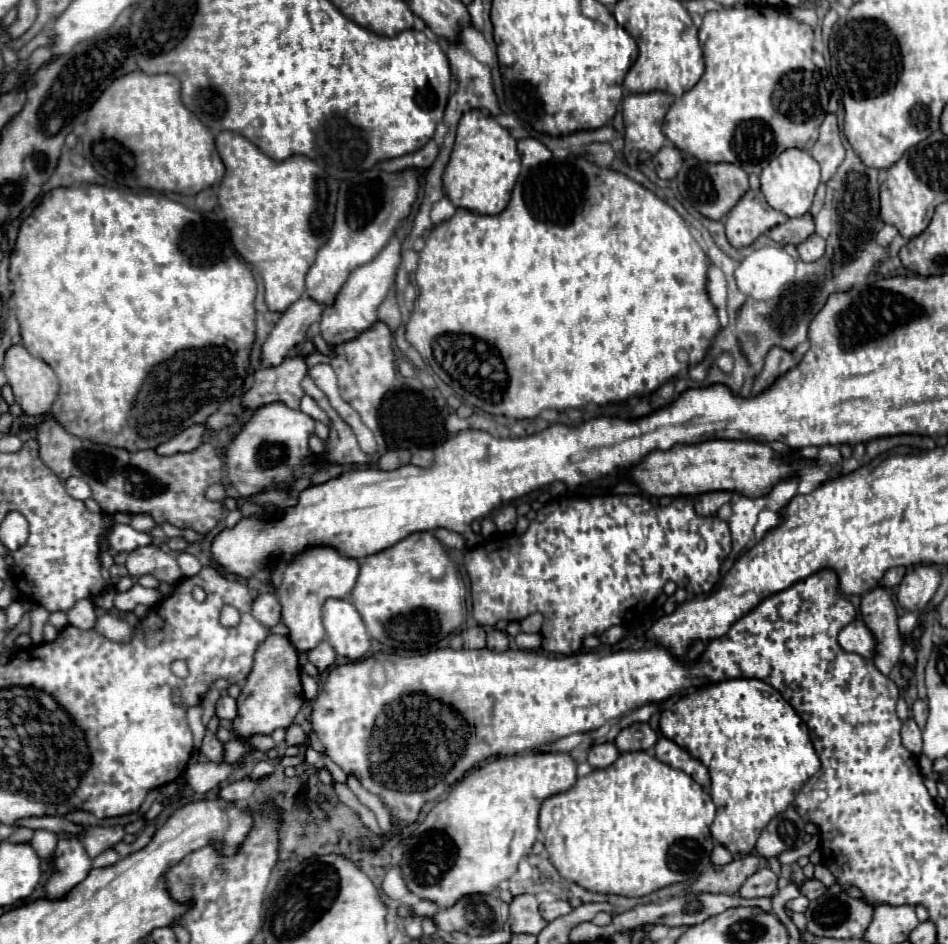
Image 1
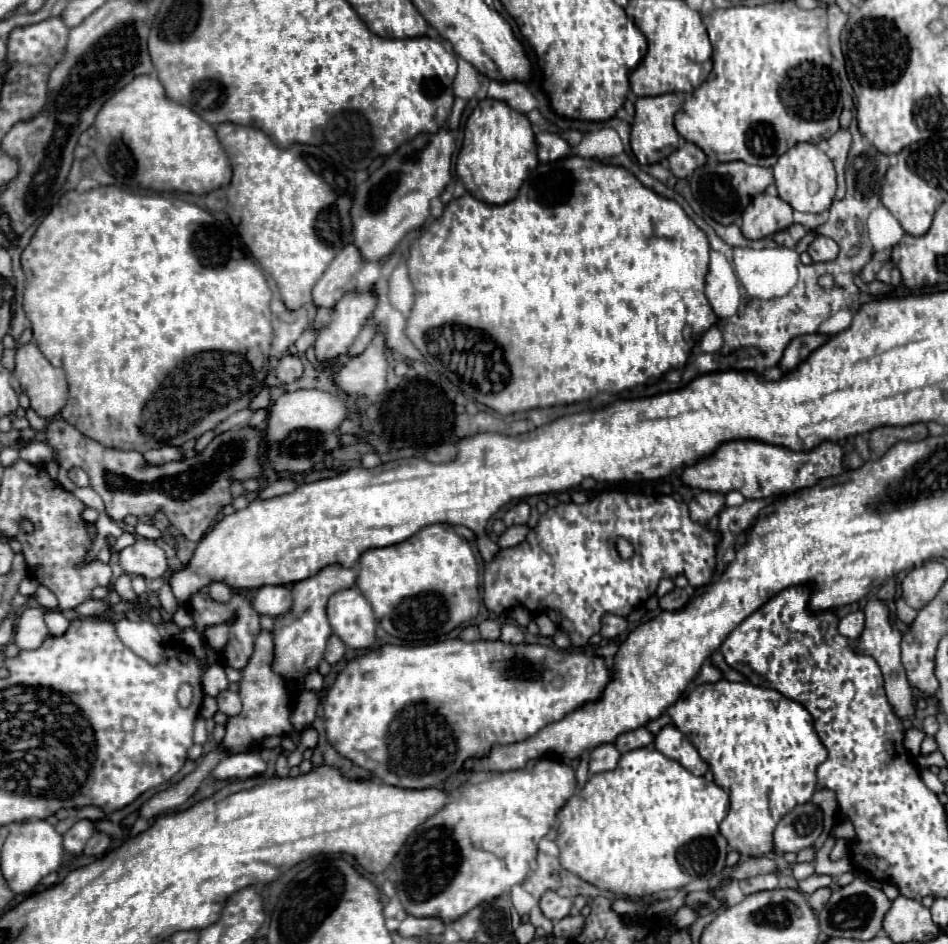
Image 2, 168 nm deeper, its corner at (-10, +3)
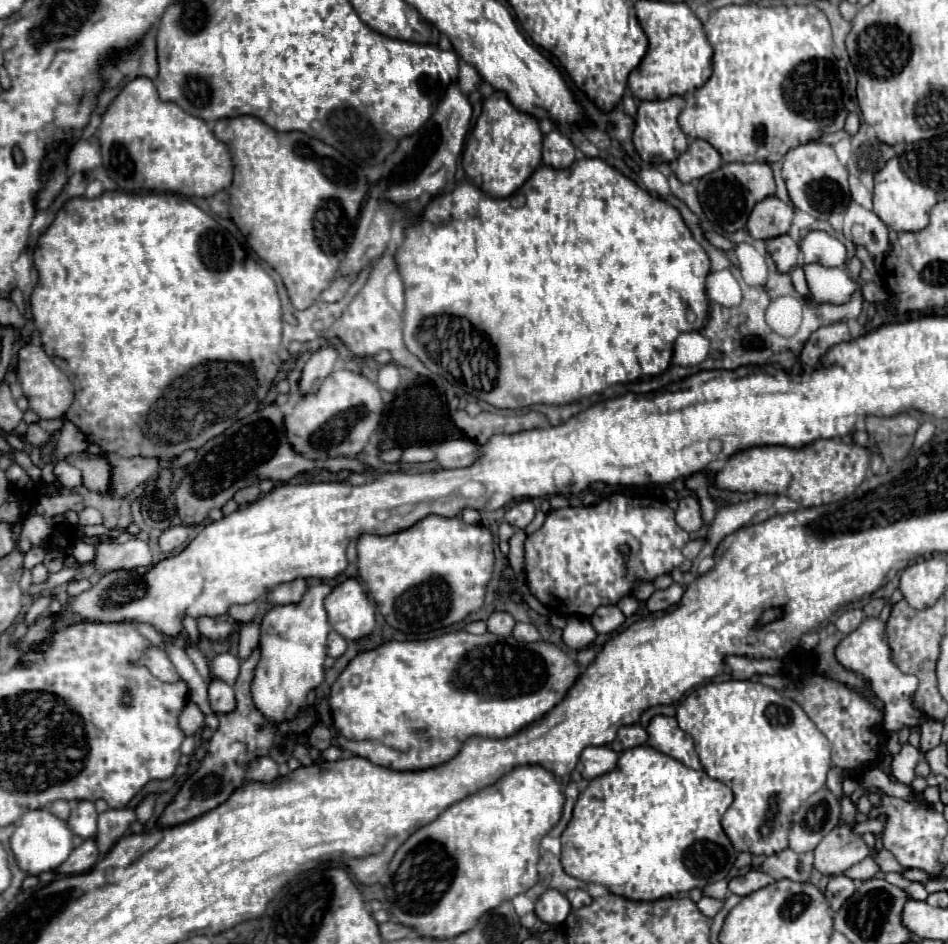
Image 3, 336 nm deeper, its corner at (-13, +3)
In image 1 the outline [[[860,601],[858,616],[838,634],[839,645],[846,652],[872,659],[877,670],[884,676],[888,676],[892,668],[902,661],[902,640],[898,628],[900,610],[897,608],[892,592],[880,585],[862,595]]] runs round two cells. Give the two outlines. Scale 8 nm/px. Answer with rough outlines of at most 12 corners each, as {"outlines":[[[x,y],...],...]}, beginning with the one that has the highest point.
{"outlines":[[[892,592],[862,595],[858,616],[875,637],[872,658],[888,676],[902,661]],[[860,616],[840,630],[846,652],[873,658],[875,637]]]}

